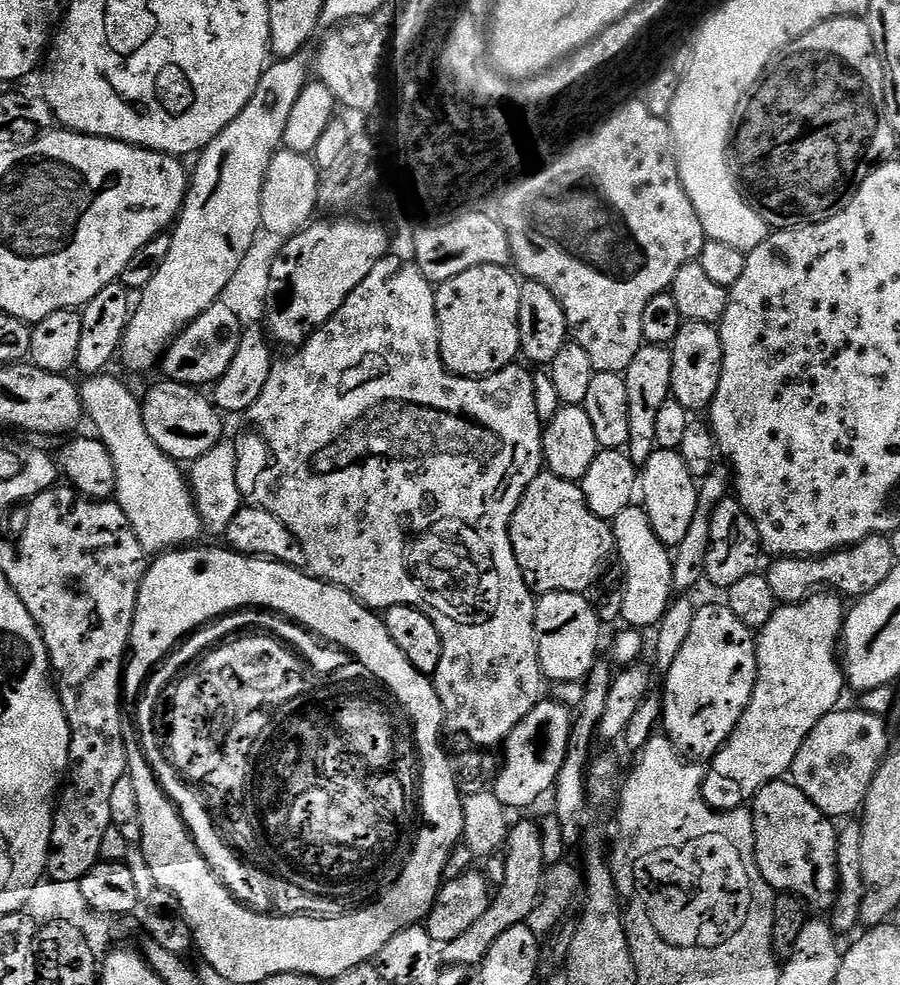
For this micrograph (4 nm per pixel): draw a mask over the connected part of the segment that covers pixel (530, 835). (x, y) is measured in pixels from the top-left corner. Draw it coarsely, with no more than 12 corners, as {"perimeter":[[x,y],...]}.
{"perimeter":[[541,825],[508,830],[506,878],[486,914],[443,945],[445,965],[479,966],[541,900]]}

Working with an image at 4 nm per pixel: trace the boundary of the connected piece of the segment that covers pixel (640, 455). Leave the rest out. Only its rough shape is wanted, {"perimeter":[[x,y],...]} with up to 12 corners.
{"perimeter":[[645,343],[623,373],[626,451],[643,466],[657,449],[658,410],[672,395],[672,354]]}

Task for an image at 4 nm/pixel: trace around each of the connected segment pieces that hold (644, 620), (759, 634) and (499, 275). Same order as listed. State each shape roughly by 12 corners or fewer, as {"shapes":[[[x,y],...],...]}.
{"shapes":[[[643,507],[611,521],[620,614],[652,630],[674,599],[673,553]],[[821,590],[756,633],[754,694],[711,771],[787,777],[846,692],[846,604]],[[474,266],[436,288],[440,357],[489,376],[520,356],[521,281]]]}

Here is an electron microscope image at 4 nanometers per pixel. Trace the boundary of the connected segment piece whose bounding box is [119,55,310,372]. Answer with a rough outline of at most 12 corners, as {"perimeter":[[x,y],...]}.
{"perimeter":[[269,63],[199,153],[166,262],[119,355],[155,369],[221,299],[255,232],[266,170],[310,82]]}

